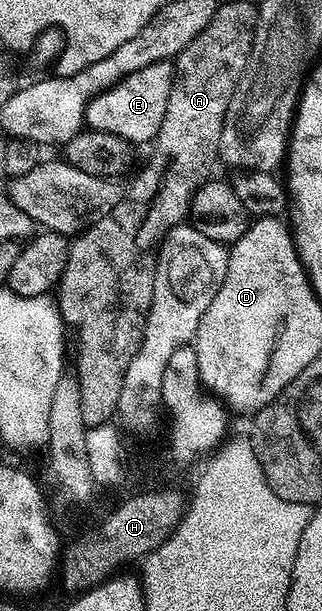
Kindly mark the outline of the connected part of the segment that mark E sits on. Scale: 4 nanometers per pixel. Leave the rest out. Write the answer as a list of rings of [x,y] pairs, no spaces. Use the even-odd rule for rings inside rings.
[[[164,60],[143,66],[143,70],[135,70],[135,74],[130,76],[122,76],[116,84],[96,93],[85,105],[84,123],[92,131],[115,134],[130,145],[148,145],[156,139],[157,132],[163,126],[163,114],[167,114],[167,98],[171,98],[174,71],[174,65]]]

